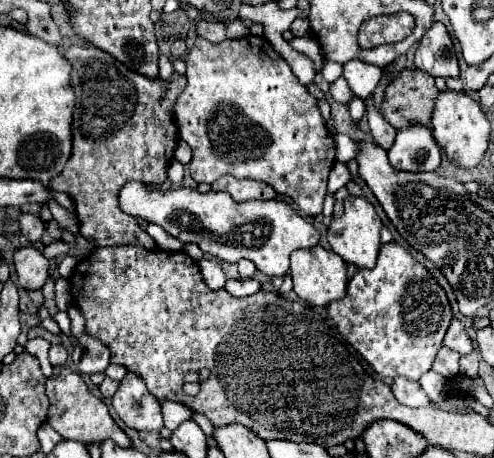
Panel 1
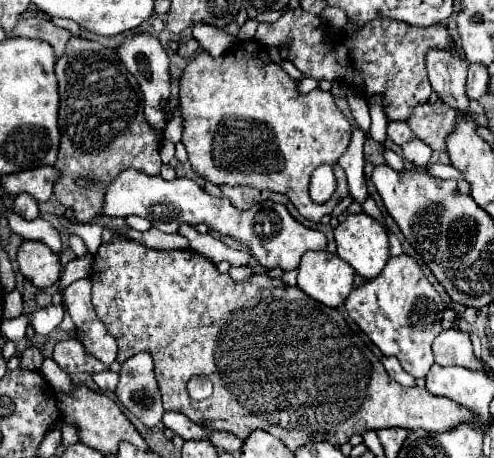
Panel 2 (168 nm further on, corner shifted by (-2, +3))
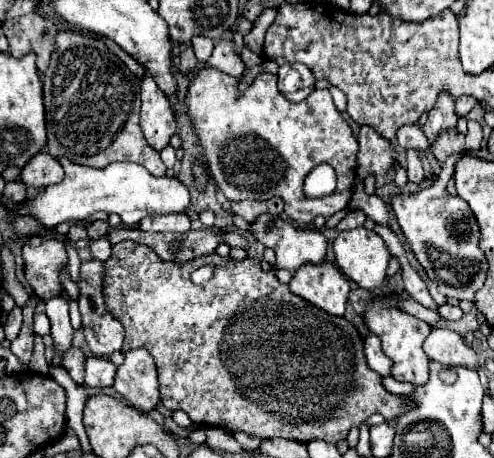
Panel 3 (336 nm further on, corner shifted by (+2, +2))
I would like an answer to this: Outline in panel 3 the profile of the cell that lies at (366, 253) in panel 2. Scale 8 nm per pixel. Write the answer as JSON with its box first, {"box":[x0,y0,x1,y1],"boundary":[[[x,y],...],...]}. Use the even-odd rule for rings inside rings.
{"box":[334,228,390,290],"boundary":[[[366,228],[340,232],[334,240],[336,264],[360,288],[378,290],[386,282],[390,252],[384,240]]]}

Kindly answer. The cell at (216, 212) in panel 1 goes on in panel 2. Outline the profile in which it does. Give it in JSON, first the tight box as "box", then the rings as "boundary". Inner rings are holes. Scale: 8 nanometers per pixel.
{"box":[104,169,326,271],"boundary":[[[128,169],[120,173],[110,187],[106,189],[104,199],[104,215],[108,217],[130,217],[138,215],[152,223],[152,227],[164,231],[164,233],[178,233],[180,225],[198,225],[206,223],[212,231],[216,231],[222,237],[232,237],[234,241],[248,247],[254,255],[254,259],[266,267],[274,269],[280,267],[284,271],[296,269],[300,263],[302,253],[306,251],[320,251],[326,249],[326,237],[324,233],[316,229],[308,229],[302,223],[298,223],[290,211],[274,201],[262,201],[252,205],[252,209],[236,209],[228,199],[214,197],[208,191],[204,191],[198,183],[192,179],[174,179],[166,181],[160,175],[152,177],[136,169]]]}

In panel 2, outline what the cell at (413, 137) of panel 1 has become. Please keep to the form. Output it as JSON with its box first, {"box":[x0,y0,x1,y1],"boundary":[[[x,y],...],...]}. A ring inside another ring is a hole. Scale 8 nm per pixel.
{"box":[402,139,432,167],"boundary":[[[412,139],[412,141],[408,141],[408,143],[402,145],[402,155],[404,155],[404,159],[410,165],[414,165],[414,167],[426,167],[430,163],[432,149],[428,149],[428,145],[424,145],[424,141]]]}

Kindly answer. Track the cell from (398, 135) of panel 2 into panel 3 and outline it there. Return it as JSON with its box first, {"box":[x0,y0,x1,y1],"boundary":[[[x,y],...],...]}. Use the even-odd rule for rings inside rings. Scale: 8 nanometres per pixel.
{"box":[396,124,428,150],"boundary":[[[410,124],[410,126],[402,126],[396,134],[396,140],[398,144],[404,148],[404,150],[410,150],[410,148],[416,148],[416,150],[426,150],[428,148],[428,140],[424,138],[424,132],[420,130],[420,126],[416,124]]]}

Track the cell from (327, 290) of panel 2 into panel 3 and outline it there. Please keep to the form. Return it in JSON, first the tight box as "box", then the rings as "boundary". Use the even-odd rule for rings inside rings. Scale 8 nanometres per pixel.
{"box":[290,262,350,316],"boundary":[[[328,262],[302,266],[290,280],[292,294],[312,302],[332,316],[344,316],[350,284],[342,272]]]}

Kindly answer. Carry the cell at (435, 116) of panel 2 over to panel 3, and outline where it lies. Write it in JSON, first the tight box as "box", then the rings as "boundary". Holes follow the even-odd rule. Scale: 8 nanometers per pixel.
{"box":[430,130,466,162],"boundary":[[[448,130],[448,132],[440,134],[440,138],[436,140],[436,144],[434,144],[430,150],[432,150],[432,154],[436,156],[438,162],[444,162],[450,154],[466,152],[464,134],[460,134],[458,130]]]}

